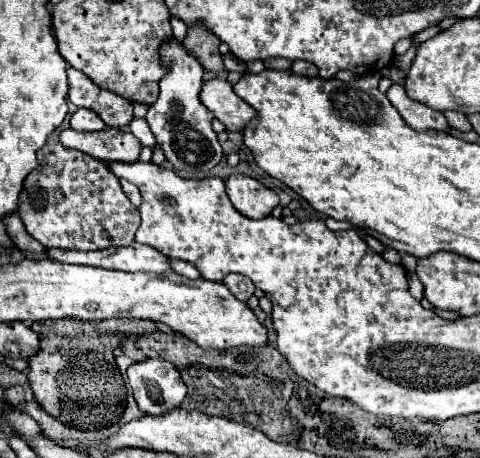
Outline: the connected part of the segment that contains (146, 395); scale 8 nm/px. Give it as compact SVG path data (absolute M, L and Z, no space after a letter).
M165 359L133 363L127 369L127 377L139 409L147 415L167 413L167 409L179 407L187 393L181 373Z

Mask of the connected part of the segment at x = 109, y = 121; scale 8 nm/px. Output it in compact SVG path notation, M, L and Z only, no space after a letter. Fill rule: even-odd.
M73 67L67 69L67 75L69 75L69 101L73 105L95 111L109 127L129 125L129 121L133 119L133 105L129 101L95 85L85 73L75 71Z

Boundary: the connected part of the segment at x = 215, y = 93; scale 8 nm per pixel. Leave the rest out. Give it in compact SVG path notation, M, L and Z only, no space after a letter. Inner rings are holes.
M227 79L207 81L201 91L201 101L225 125L227 131L243 133L243 129L255 117L255 109L235 95L233 85Z

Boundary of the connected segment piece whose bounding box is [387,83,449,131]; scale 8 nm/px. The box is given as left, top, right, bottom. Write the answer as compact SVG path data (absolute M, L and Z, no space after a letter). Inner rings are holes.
M393 83L387 89L387 99L395 105L395 109L401 113L401 117L417 131L421 131L421 129L447 131L449 129L449 123L447 123L447 119L443 117L441 111L409 99L407 93L405 93L405 87L399 85L399 83Z

